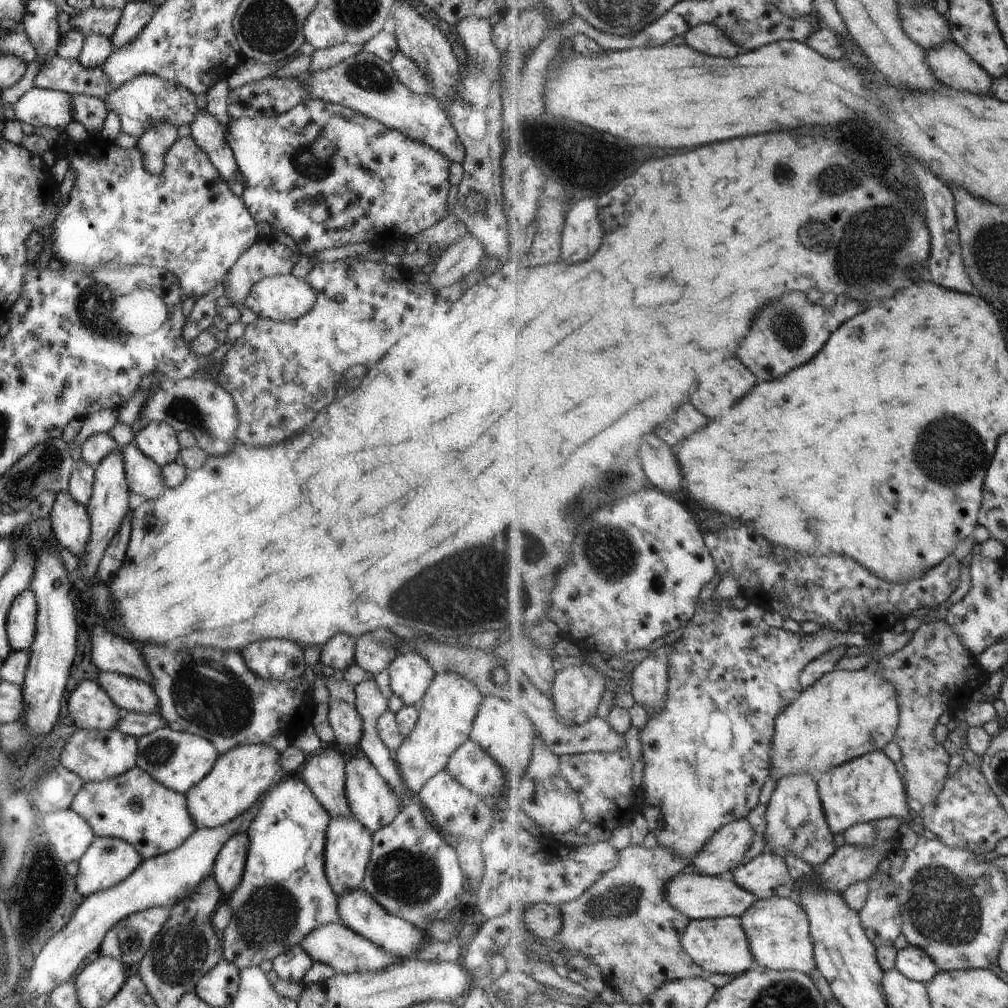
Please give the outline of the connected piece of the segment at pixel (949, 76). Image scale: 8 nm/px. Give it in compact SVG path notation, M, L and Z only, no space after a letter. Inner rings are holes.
M955 41L926 50L931 72L943 85L977 94L992 94L993 77Z

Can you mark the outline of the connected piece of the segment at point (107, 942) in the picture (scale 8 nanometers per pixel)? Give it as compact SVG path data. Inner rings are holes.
M149 907L125 916L118 920L105 934L98 946L97 953L106 957L118 959L126 967L134 969L143 958L145 952L153 942L153 936L159 932L163 923L169 918L171 907Z

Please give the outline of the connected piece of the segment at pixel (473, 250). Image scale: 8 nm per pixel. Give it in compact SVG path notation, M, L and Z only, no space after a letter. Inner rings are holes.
M469 234L442 249L444 251L437 258L426 281L434 291L443 290L454 282L461 281L476 268L484 255L481 243Z

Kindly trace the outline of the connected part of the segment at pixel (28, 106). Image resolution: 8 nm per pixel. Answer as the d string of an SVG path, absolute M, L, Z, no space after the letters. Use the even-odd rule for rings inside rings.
M31 87L12 104L14 118L31 126L64 128L72 118L70 96L63 91Z

